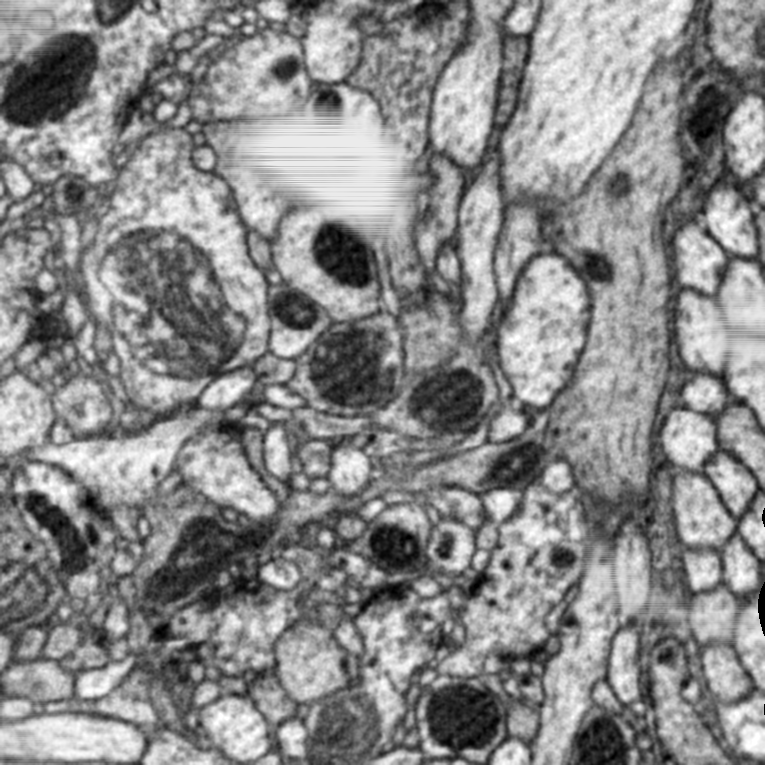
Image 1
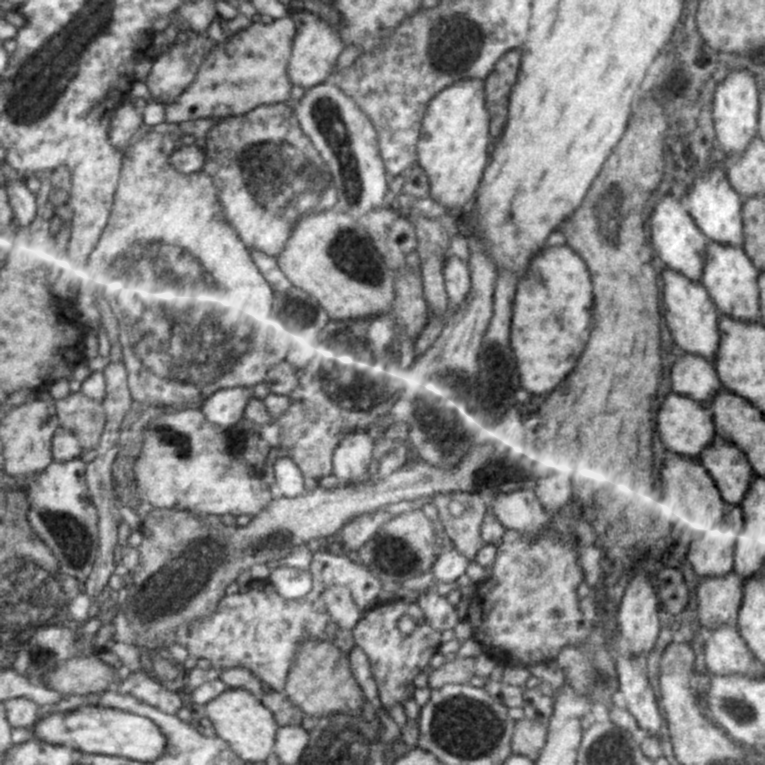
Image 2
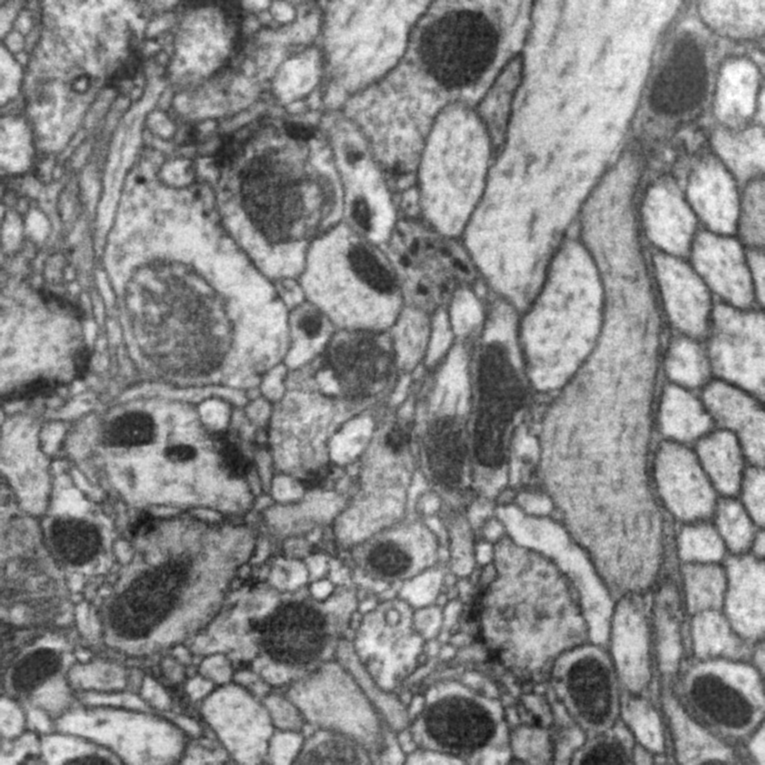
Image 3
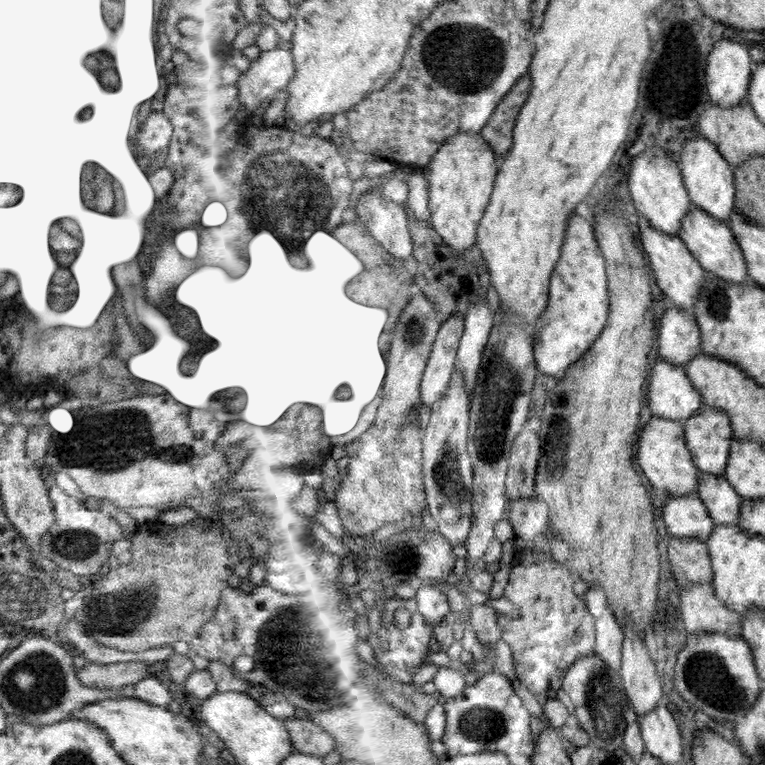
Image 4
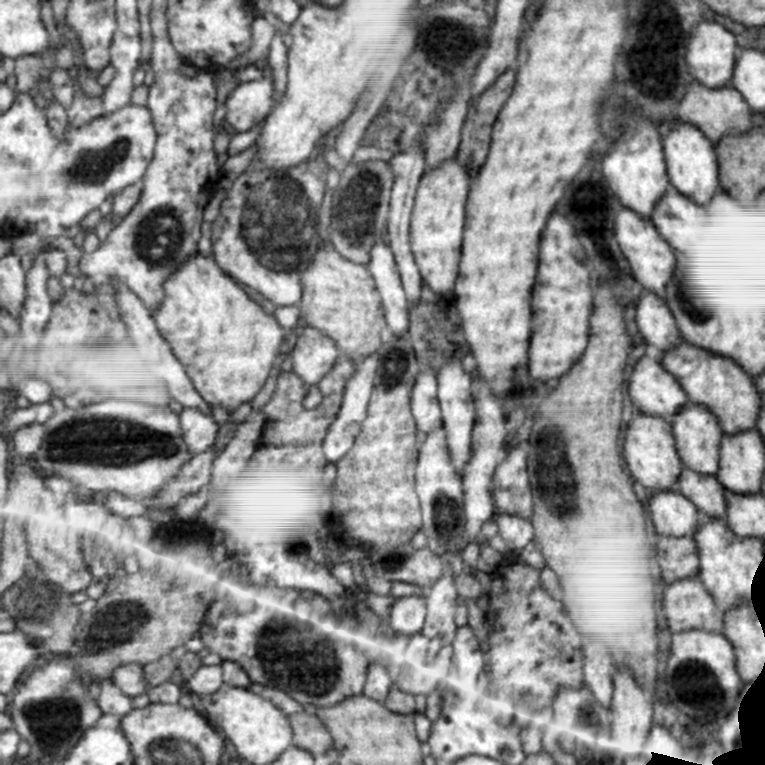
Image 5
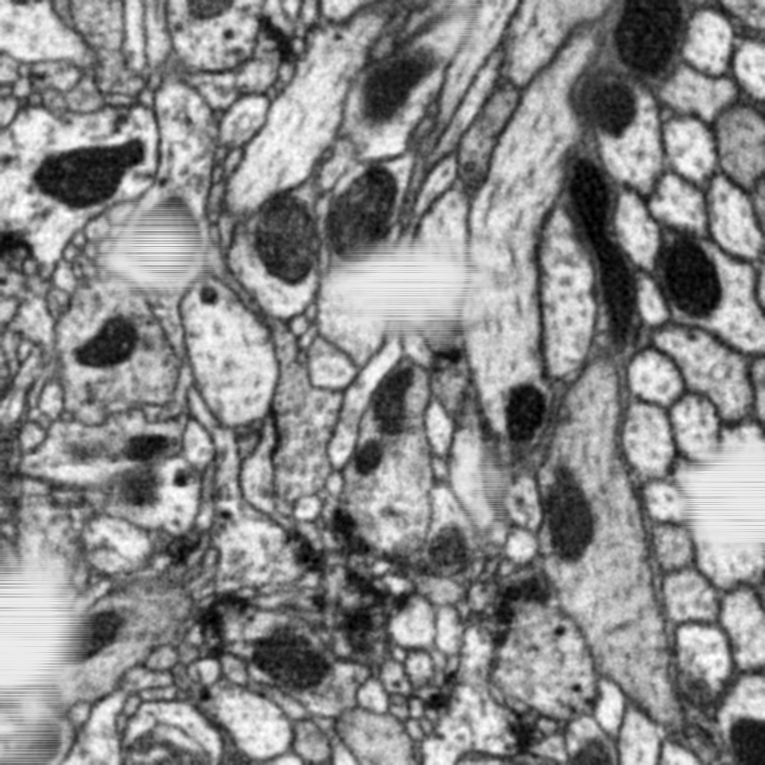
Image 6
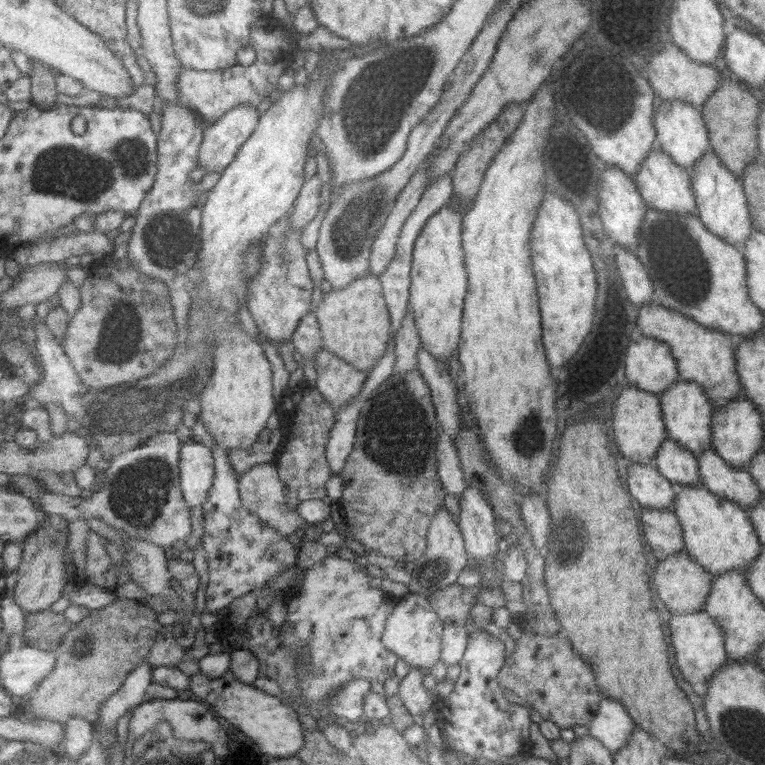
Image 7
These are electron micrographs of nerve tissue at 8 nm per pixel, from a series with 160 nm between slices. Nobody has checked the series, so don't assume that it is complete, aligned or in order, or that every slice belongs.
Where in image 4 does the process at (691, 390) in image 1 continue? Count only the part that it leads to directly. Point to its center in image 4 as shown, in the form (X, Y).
(679, 344)

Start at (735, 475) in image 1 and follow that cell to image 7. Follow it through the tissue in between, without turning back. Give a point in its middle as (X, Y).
(687, 414)

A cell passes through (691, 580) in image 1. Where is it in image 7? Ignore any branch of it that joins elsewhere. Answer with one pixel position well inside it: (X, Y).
(653, 491)

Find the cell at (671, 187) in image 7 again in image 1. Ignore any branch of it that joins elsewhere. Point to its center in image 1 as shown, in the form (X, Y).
(746, 298)

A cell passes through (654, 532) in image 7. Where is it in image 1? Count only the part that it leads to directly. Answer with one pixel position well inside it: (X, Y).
(711, 617)

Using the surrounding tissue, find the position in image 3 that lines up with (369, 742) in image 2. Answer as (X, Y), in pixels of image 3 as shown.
(363, 740)

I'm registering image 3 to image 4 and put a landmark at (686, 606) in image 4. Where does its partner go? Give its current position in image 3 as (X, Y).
(686, 618)

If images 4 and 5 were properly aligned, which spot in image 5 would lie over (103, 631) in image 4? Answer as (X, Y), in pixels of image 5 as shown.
(119, 638)

